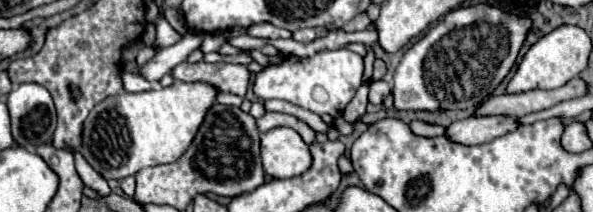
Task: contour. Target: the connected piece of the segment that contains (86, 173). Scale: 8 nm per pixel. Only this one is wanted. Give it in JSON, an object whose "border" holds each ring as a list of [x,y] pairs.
{"border":[[[78,151],[74,153],[74,159],[76,159],[76,171],[78,171],[80,179],[84,181],[84,185],[92,187],[92,189],[98,191],[100,195],[110,195],[110,193],[112,193],[110,187],[108,187],[108,183],[106,183],[106,179],[104,179],[100,173],[96,173]]]}

